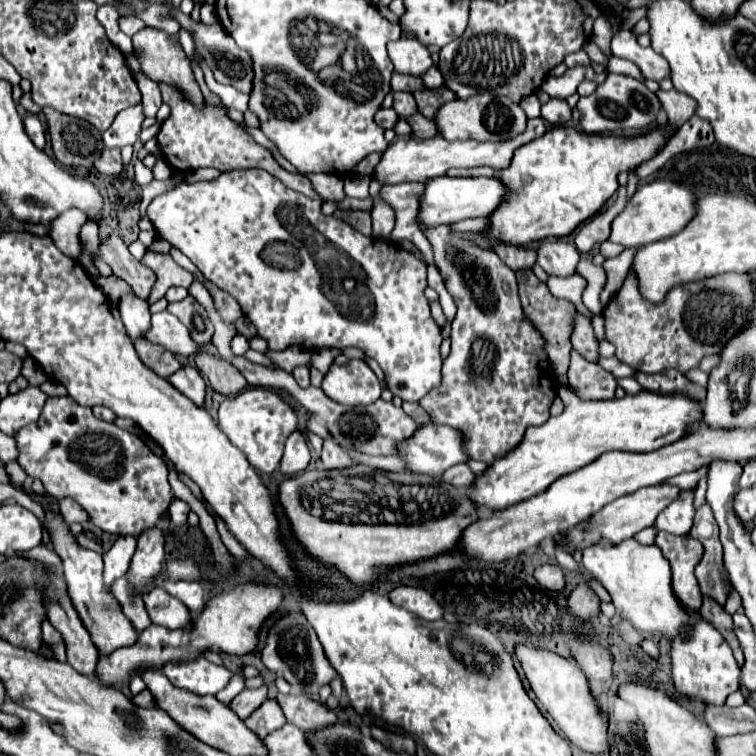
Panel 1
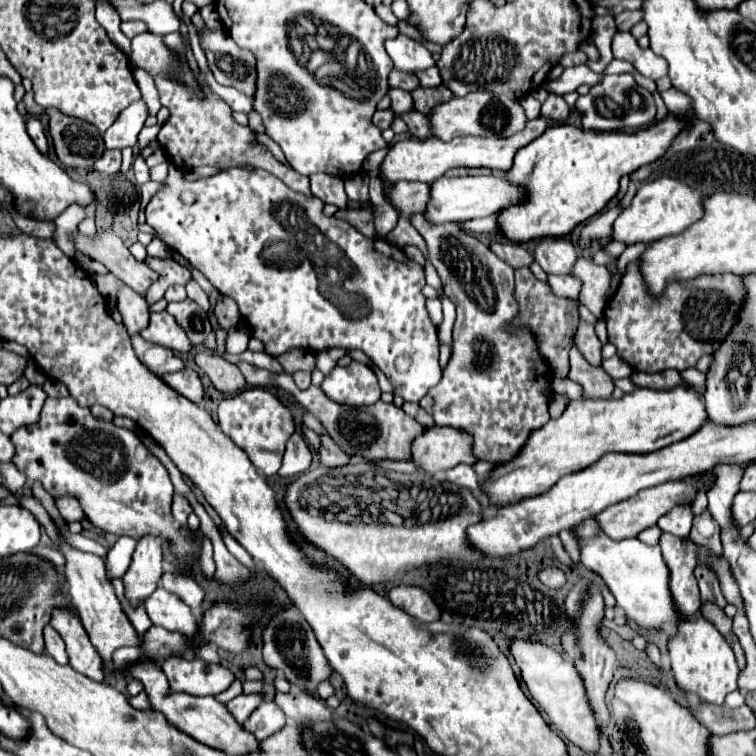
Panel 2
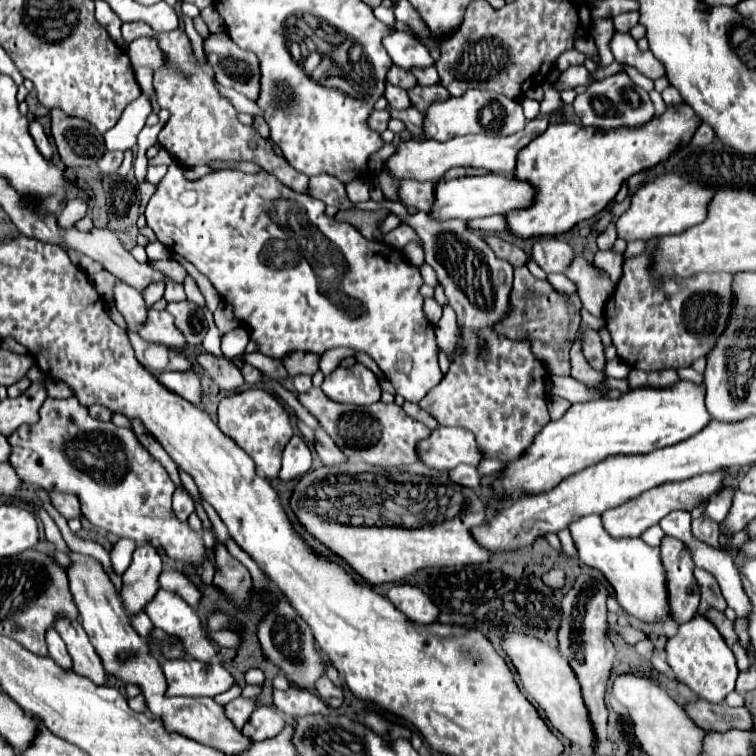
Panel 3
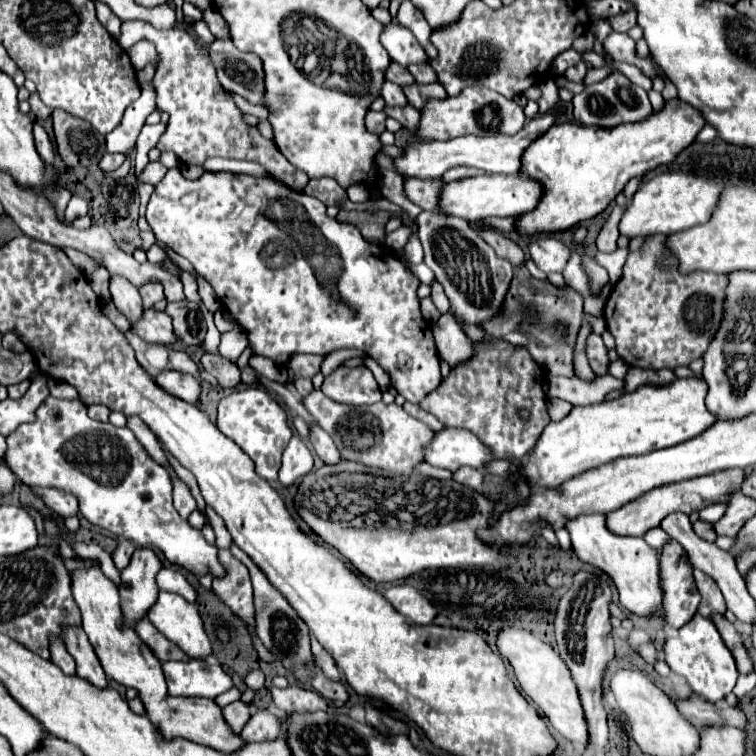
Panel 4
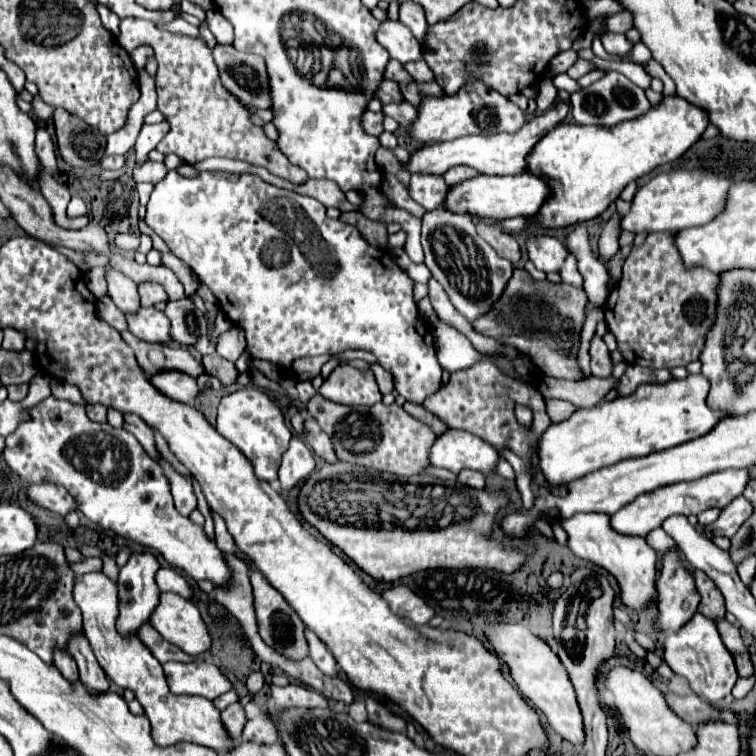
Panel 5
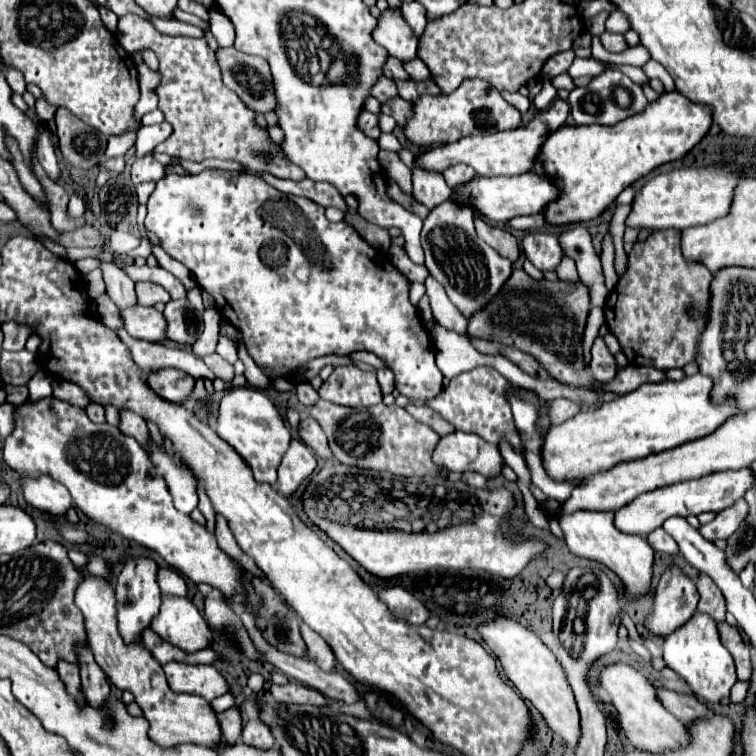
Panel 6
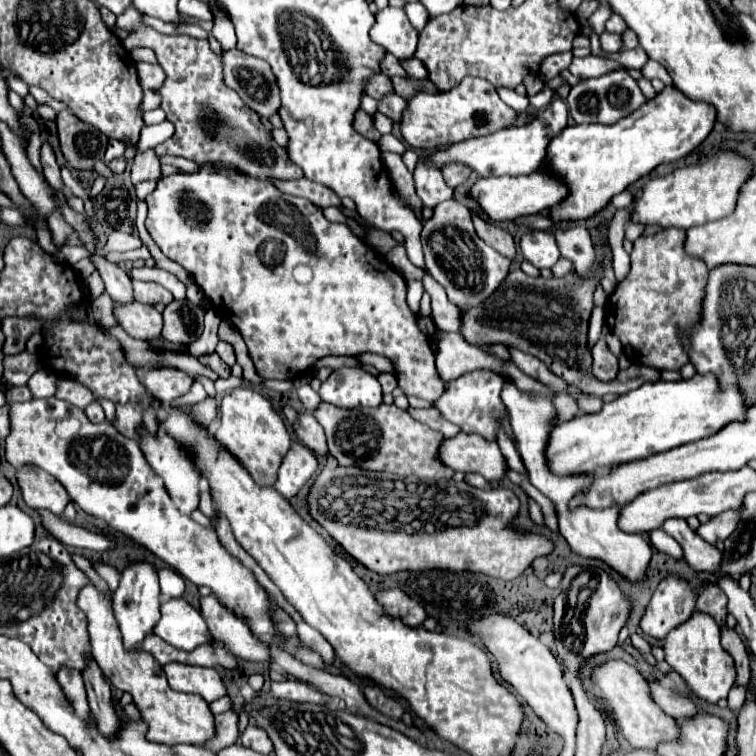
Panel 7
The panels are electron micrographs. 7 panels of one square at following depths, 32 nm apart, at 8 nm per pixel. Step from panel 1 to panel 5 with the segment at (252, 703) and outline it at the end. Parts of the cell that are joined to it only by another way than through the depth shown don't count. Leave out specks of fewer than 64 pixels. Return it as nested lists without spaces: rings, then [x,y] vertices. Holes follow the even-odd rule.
[[[240,702],[230,704],[226,710],[222,710],[222,722],[232,738],[240,738],[242,728],[246,724],[246,710]]]

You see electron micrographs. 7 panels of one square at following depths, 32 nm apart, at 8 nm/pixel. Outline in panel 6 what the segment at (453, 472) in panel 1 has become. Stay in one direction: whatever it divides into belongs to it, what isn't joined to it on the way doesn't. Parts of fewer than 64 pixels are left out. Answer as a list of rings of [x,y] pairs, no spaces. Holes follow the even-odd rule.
[[[462,472],[462,482],[474,488],[486,488],[486,478],[478,472]]]

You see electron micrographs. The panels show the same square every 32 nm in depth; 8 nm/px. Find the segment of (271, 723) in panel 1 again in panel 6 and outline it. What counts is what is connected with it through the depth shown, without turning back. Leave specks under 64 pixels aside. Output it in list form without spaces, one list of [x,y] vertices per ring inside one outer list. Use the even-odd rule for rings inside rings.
[[[252,718],[242,730],[242,742],[252,744],[256,748],[272,748],[274,736],[270,734],[270,726],[266,726],[264,722],[258,722],[258,718]]]

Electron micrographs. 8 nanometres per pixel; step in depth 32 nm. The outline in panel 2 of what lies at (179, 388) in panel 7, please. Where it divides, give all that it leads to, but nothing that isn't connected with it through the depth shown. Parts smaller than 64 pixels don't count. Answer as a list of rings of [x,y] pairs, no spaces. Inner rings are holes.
[[[184,368],[180,372],[172,372],[172,374],[164,374],[162,380],[172,386],[178,394],[186,396],[188,400],[192,400],[194,404],[200,404],[204,398],[204,386],[202,380],[198,376],[196,370],[192,368]]]

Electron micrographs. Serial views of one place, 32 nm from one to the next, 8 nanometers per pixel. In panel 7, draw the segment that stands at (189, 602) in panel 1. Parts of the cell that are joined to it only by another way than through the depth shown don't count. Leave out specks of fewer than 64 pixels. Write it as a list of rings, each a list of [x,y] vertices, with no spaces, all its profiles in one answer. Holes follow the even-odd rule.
[[[162,568],[158,570],[160,578],[160,590],[164,598],[174,598],[174,596],[184,596],[184,578],[174,572],[172,568]]]

